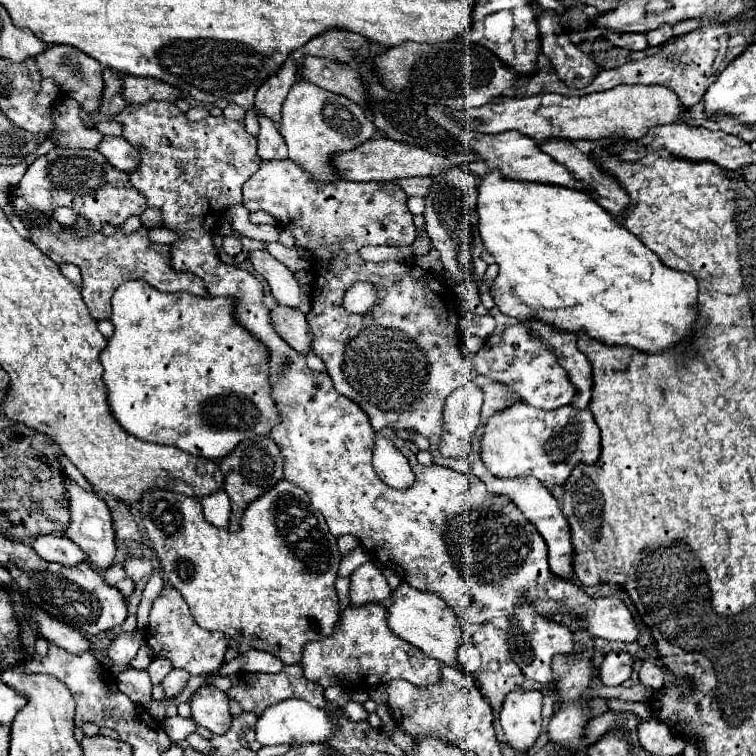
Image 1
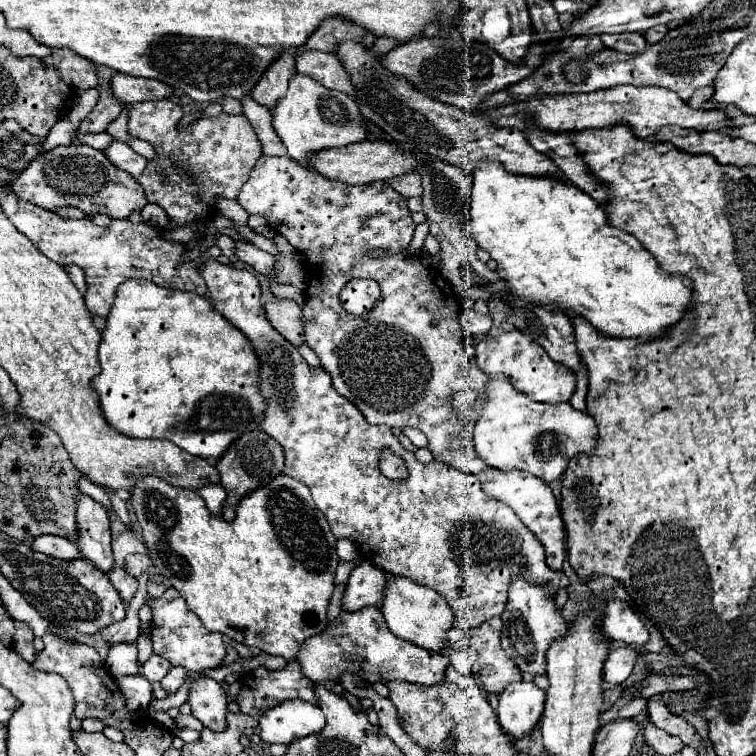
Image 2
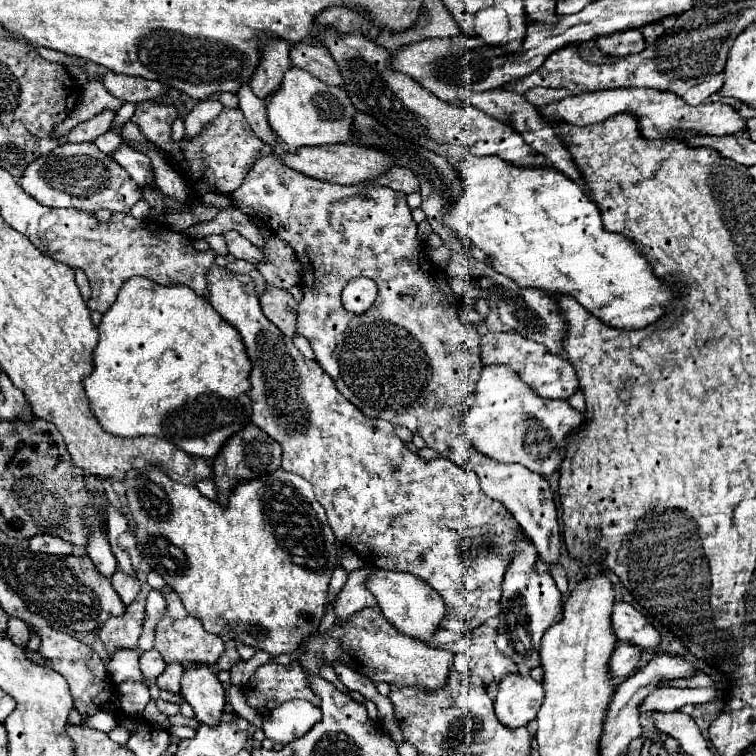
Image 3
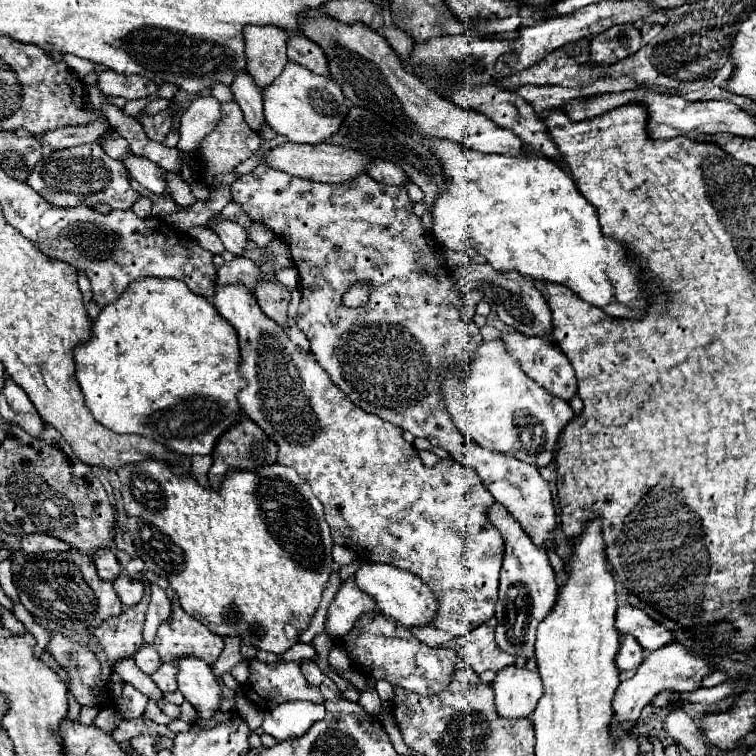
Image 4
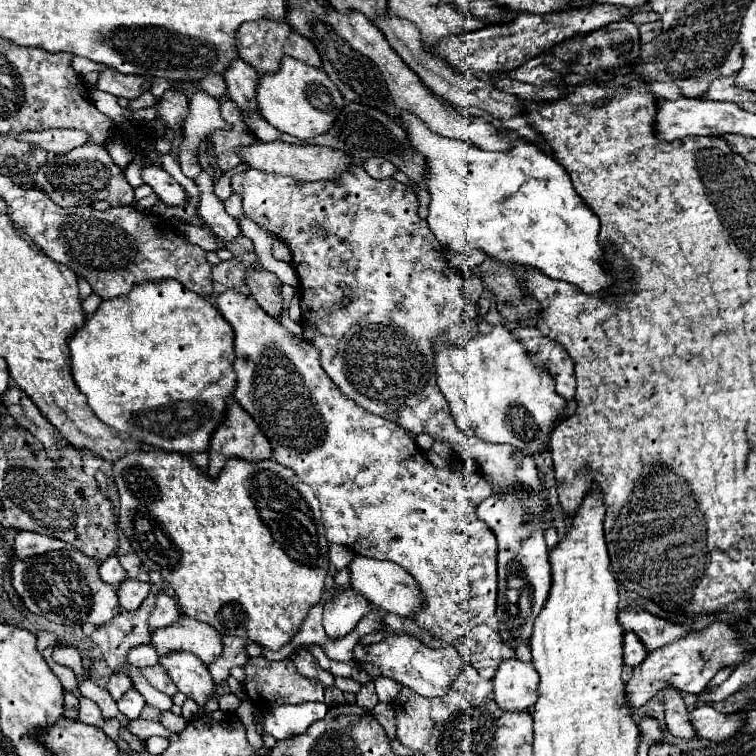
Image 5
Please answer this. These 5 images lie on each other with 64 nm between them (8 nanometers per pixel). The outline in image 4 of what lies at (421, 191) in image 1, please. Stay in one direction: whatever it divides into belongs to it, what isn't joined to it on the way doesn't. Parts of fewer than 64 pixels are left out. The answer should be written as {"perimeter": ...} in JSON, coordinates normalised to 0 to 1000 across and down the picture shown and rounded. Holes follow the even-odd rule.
{"perimeter":[[[495,212],[487,220],[487,233],[492,233],[497,241],[519,243],[519,246],[537,246],[542,241],[542,235],[529,220],[511,214],[511,212]]]}

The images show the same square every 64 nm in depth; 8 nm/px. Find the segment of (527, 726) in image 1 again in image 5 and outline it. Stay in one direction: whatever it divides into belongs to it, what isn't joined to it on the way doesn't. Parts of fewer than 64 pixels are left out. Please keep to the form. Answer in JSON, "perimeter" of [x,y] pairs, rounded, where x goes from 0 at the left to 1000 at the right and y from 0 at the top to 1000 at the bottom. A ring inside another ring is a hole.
{"perimeter":[[[683,870],[667,873],[651,902],[656,931],[669,942],[696,942],[712,926],[714,894],[704,878]]]}

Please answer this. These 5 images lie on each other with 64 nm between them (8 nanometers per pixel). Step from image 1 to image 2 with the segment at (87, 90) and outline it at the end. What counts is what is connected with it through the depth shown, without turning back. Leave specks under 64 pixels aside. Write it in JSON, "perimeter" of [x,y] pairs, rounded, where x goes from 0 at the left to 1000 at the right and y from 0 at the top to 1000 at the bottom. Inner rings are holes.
{"perimeter":[[[71,63],[66,74],[56,77],[56,85],[63,90],[74,90],[79,103],[101,122],[108,124],[111,119],[130,116],[130,98],[127,85],[93,69],[87,63]]]}

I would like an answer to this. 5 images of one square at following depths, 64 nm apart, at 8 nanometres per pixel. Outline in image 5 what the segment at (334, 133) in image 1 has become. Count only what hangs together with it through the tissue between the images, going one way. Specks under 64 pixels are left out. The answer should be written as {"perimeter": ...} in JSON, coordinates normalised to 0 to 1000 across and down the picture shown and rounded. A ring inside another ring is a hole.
{"perimeter":[[[378,74],[378,79],[373,79],[373,90],[362,101],[344,101],[341,140],[347,156],[365,172],[392,180],[394,185],[410,185],[439,169],[452,140],[458,140],[458,132],[431,95]]]}

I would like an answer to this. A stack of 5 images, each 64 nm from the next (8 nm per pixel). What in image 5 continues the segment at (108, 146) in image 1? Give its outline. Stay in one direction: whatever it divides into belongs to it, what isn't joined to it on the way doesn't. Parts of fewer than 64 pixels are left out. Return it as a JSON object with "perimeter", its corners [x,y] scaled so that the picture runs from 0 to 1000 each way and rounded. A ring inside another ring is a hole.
{"perimeter":[[[196,217],[188,222],[188,238],[196,243],[217,270],[225,272],[243,272],[246,270],[246,251],[212,220]]]}

